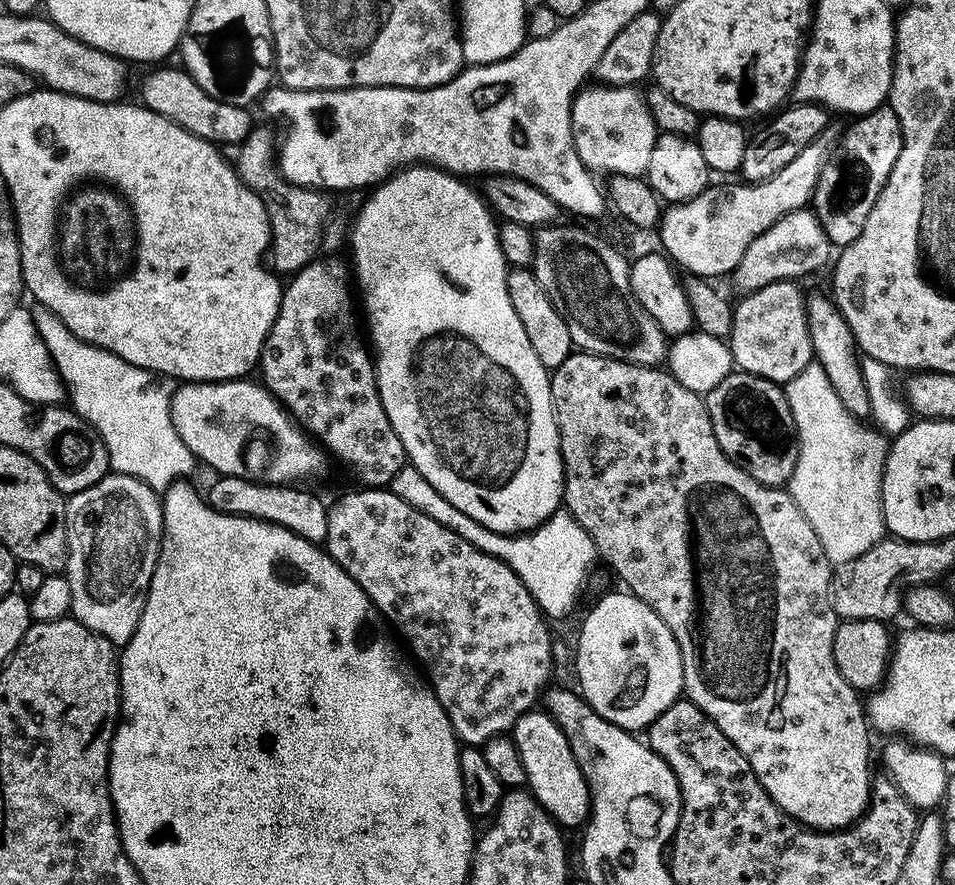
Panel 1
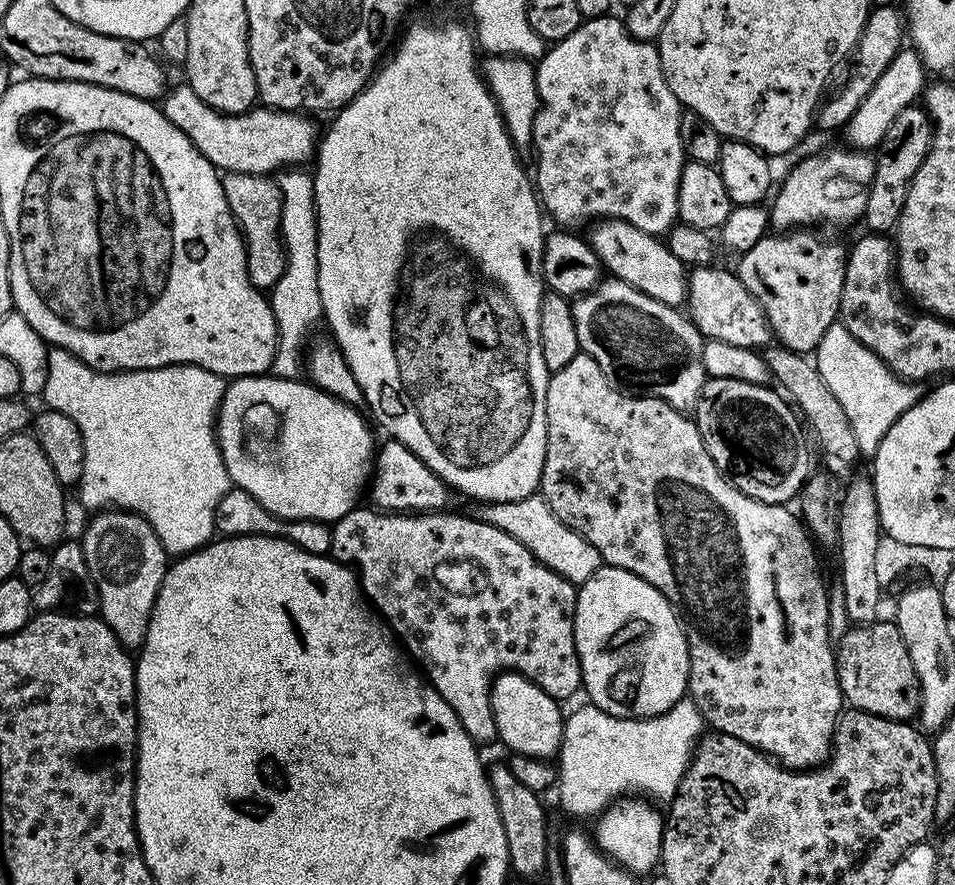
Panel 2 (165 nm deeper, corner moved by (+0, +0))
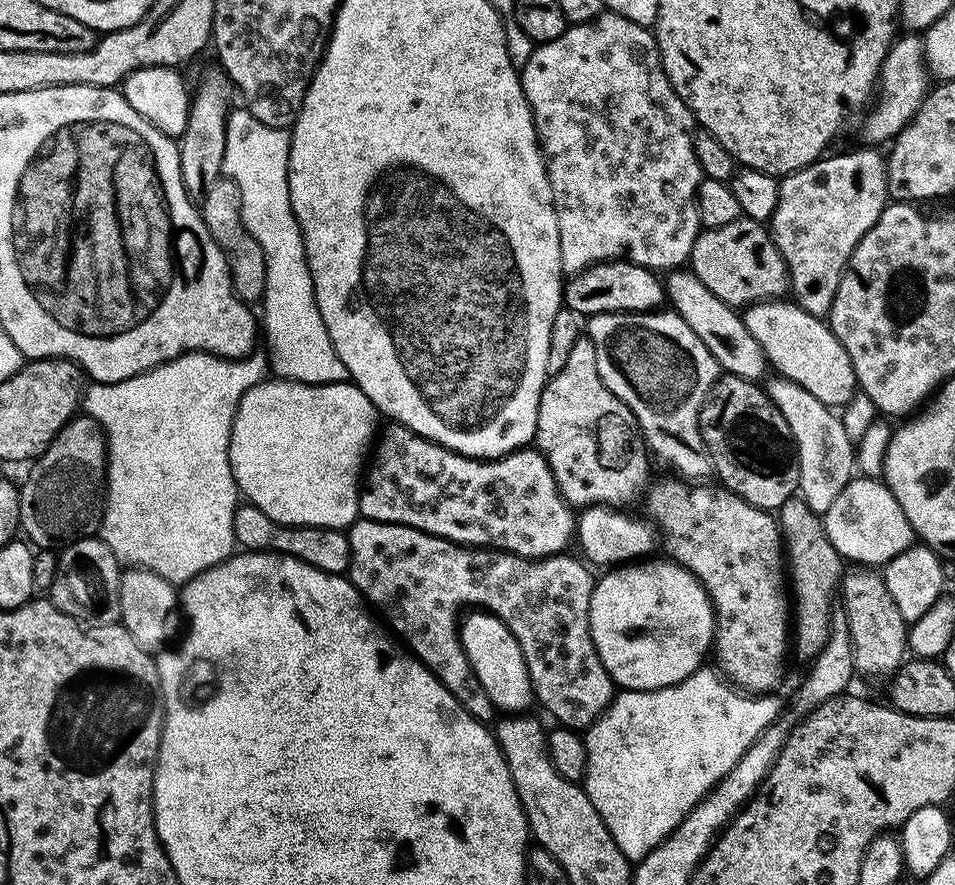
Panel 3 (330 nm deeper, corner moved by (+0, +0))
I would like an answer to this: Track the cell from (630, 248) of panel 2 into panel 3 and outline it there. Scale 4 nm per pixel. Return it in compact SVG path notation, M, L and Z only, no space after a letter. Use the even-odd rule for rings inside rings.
M672 270L666 276L666 296L671 307L679 316L684 319L686 326L702 338L706 350L716 359L717 364L729 376L737 376L743 380L760 382L765 379L764 368L766 361L762 346L754 342L754 334L746 330L743 315L737 309L732 308L722 298L714 298L702 282L690 270ZM668 276L668 280L667 280Z

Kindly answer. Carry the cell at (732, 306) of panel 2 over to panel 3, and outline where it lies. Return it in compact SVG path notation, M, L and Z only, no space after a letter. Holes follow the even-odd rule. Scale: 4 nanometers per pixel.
M784 298L760 300L742 312L746 330L762 346L765 361L777 368L781 377L797 383L829 408L836 410L848 403L857 391L856 375L842 342L819 316L811 316L799 304Z

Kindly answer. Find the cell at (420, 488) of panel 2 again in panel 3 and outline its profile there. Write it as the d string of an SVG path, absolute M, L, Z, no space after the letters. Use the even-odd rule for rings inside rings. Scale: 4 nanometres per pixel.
M388 422L385 425L362 476L360 516L363 519L410 526L455 544L495 548L497 552L509 552L527 560L559 556L567 549L564 547L568 543L573 543L573 509L562 498L550 466L535 447L521 448L518 452L501 456L499 460L475 460L473 456L463 456L433 440L422 438L404 424Z

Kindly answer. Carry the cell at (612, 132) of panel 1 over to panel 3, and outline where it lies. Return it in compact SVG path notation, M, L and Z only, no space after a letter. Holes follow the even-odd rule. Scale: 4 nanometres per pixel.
M601 14L596 20L569 26L561 36L554 38L554 42L533 47L529 61L522 65L519 74L520 85L524 87L524 97L528 99L532 111L536 139L544 156L544 169L548 171L552 201L558 218L560 257L565 273L581 272L602 260L628 260L632 264L653 270L676 270L687 265L692 259L696 235L702 231L696 209L696 191L702 179L698 158L694 152L698 125L693 120L686 102L682 102L670 78L664 73L660 61L660 47L656 44L655 35L645 25L630 22L630 18L625 16Z

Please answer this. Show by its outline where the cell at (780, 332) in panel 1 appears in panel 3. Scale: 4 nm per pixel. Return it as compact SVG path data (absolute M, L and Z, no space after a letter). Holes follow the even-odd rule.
M876 146L859 147L836 156L825 155L802 170L789 172L779 181L778 206L770 221L772 241L788 268L791 299L811 316L827 317L850 254L856 249L860 239L874 226L874 222L878 222L890 198L885 153Z

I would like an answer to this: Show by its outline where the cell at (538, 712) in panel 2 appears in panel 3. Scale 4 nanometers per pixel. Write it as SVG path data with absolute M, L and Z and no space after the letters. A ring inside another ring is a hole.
M472 610L468 617L461 619L458 624L460 633L460 645L464 647L464 653L468 655L468 666L471 675L480 683L482 691L488 695L488 700L496 708L501 708L504 714L524 714L529 711L528 707L533 707L534 693L532 691L532 675L528 672L526 658L518 646L518 638L510 634L510 630L502 623L497 616L491 612L483 610Z

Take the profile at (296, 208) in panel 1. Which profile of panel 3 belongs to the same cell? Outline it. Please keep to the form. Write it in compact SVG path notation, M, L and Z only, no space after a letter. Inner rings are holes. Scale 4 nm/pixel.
M221 178L211 184L202 197L202 215L214 242L224 251L236 297L245 302L259 301L266 286L266 254L262 254L262 246L254 242L254 234L250 234L242 222L240 191L236 183Z

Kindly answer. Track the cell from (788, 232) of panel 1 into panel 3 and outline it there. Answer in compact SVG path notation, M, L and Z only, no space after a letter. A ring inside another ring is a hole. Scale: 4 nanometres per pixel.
M904 34L893 40L892 48L880 67L876 105L874 100L871 105L872 113L864 120L863 143L868 146L884 146L895 140L896 135L912 121L914 114L920 109L920 104L928 95L928 80L930 81L930 73L928 62L924 58L923 39L916 34Z

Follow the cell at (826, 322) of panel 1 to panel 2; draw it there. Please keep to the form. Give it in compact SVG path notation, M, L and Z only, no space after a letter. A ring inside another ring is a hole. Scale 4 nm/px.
M867 475L856 476L848 484L844 497L838 500L836 535L840 548L840 572L842 594L846 594L846 614L853 625L871 624L877 619L882 587L874 570L874 557L882 535L876 487Z

